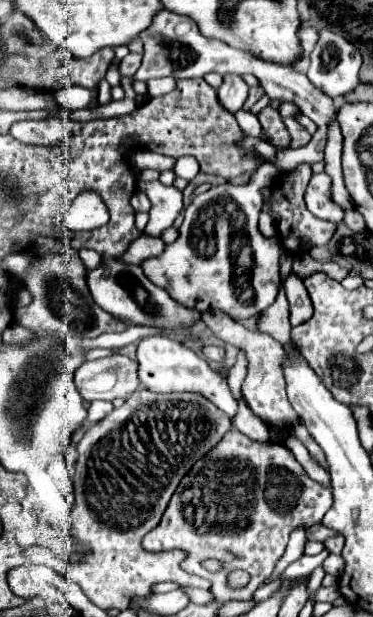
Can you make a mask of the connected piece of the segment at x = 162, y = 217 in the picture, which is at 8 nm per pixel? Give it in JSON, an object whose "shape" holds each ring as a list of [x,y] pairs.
{"shape":[[[151,181],[151,183],[139,183],[139,189],[145,191],[145,195],[151,201],[151,219],[145,227],[145,233],[159,237],[163,229],[171,227],[175,217],[179,215],[183,203],[181,203],[181,191],[175,189],[173,185],[163,185],[161,181]]]}

